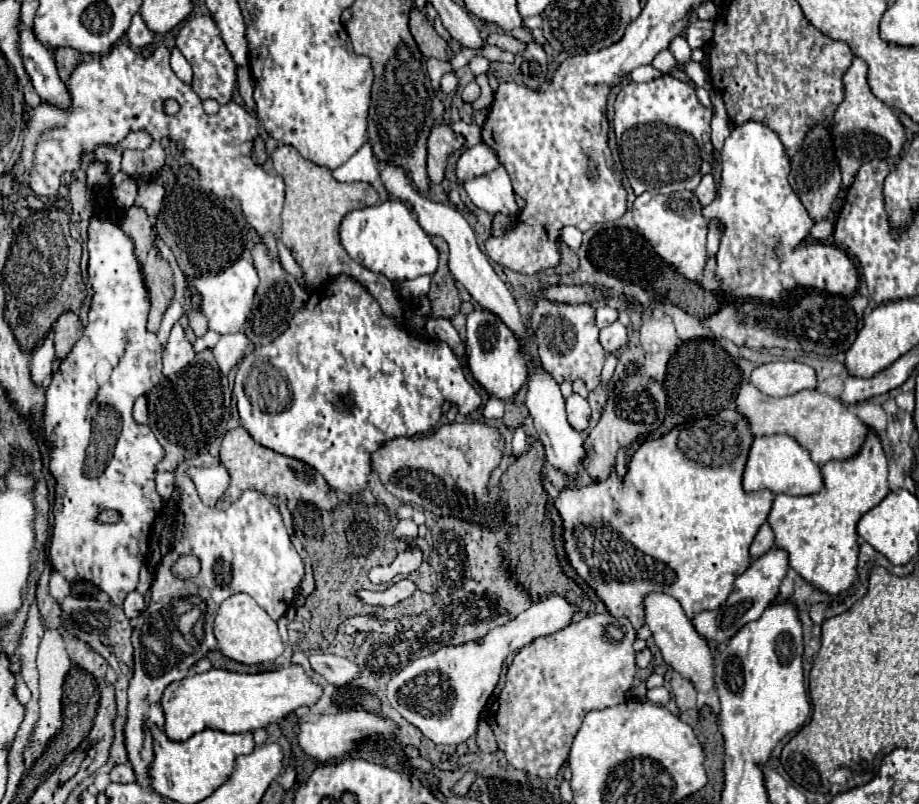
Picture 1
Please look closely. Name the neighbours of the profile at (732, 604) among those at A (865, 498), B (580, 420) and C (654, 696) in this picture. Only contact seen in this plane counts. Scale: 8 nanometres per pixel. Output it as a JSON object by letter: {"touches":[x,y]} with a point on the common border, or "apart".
{"A":{"touches":[785,551]},"B":"apart","C":"apart"}

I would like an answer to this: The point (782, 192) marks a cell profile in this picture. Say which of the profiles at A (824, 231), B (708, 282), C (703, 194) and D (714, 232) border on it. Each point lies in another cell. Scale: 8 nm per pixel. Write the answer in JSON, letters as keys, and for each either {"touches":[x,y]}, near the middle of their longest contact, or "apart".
{"A":{"touches":[815,238]},"B":{"touches":[716,273]},"C":{"touches":[713,200]},"D":{"touches":[721,234]}}

